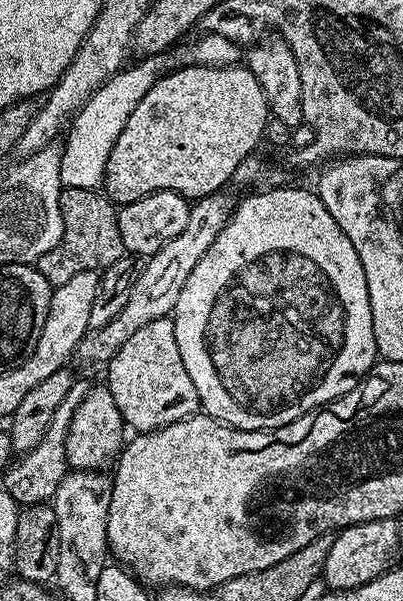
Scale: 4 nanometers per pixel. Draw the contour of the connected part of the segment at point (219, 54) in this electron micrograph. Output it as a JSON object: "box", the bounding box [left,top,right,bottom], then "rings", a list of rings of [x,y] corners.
{"box":[60,33,241,190],"rings":[[[204,33],[197,41],[189,45],[177,44],[163,53],[149,53],[141,56],[137,65],[129,64],[115,73],[109,81],[104,82],[84,106],[78,110],[66,129],[68,142],[63,142],[60,153],[60,184],[63,188],[82,187],[99,190],[104,183],[106,159],[110,159],[110,151],[114,151],[114,143],[118,143],[118,135],[122,135],[122,127],[126,127],[126,119],[134,112],[134,107],[142,103],[142,95],[158,83],[167,73],[175,69],[183,69],[186,65],[235,65],[241,60],[241,46],[235,45],[222,35]]]}

